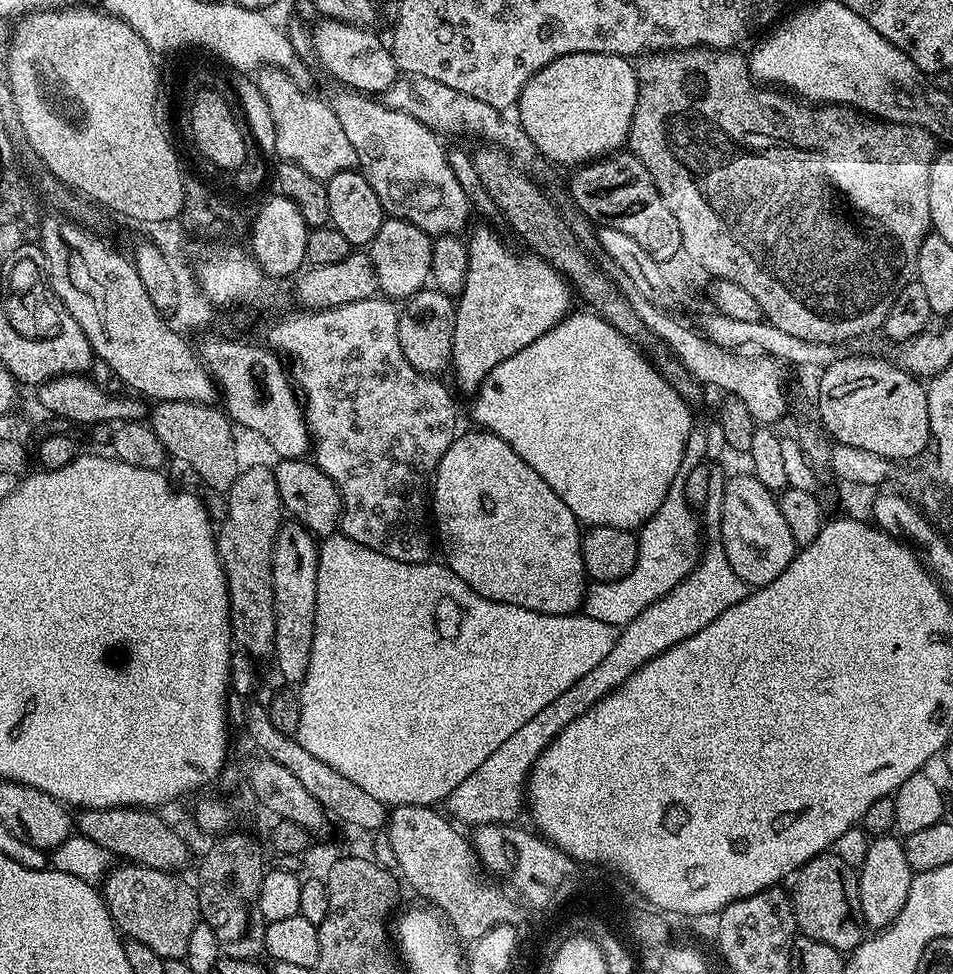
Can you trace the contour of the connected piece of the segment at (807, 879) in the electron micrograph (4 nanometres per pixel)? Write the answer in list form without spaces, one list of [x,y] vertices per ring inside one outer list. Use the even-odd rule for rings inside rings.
[[[829,850],[808,861],[795,880],[796,885],[790,888],[790,897],[797,929],[807,939],[826,942],[826,946],[834,946],[841,954],[851,953],[857,948],[866,938],[857,869],[846,866],[842,858]]]

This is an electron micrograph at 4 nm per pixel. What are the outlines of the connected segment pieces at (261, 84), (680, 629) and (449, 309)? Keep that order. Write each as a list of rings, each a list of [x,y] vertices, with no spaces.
[[[261,68],[255,73],[256,88],[268,107],[272,119],[272,140],[281,161],[289,160],[310,174],[310,178],[327,181],[339,172],[350,172],[357,167],[354,148],[346,138],[342,125],[327,99],[319,100],[300,89],[282,68]]]
[[[720,468],[711,470],[706,480],[704,512],[702,508],[702,524],[707,546],[703,549],[701,560],[696,564],[692,573],[684,578],[674,590],[667,592],[669,596],[672,596],[672,643],[674,645],[692,637],[698,630],[708,626],[714,618],[729,609],[730,606],[736,605],[748,593],[748,585],[742,582],[738,574],[734,572],[734,568],[729,564],[729,559],[726,558],[726,552],[719,542],[723,495],[727,477],[727,471],[724,472]]]
[[[425,286],[403,301],[399,313],[398,342],[402,342],[402,354],[406,354],[406,362],[427,376],[439,377],[444,374],[440,372],[447,373],[452,363],[454,346],[456,305],[453,297],[439,292],[435,286]]]

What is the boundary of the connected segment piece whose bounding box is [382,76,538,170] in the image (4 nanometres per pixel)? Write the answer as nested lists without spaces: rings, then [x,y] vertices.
[[[421,76],[397,78],[382,94],[382,102],[388,108],[402,110],[402,114],[410,114],[410,118],[418,118],[418,122],[444,138],[468,136],[471,132],[476,136],[485,136],[483,139],[489,145],[503,149],[524,170],[532,170],[538,161],[536,148],[520,123],[515,119],[507,120],[501,109],[486,106],[486,102],[478,102],[478,98],[470,98],[470,94],[450,90],[450,86],[442,86],[442,82]]]

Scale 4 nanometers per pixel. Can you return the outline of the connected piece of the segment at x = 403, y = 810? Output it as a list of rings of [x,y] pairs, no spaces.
[[[425,804],[395,805],[387,819],[386,833],[392,854],[398,864],[401,879],[418,892],[426,901],[434,905],[448,921],[453,933],[463,941],[469,942],[490,931],[492,927],[503,923],[508,910],[508,898],[505,892],[484,872],[473,843],[454,828],[453,823],[438,812],[439,809]]]

